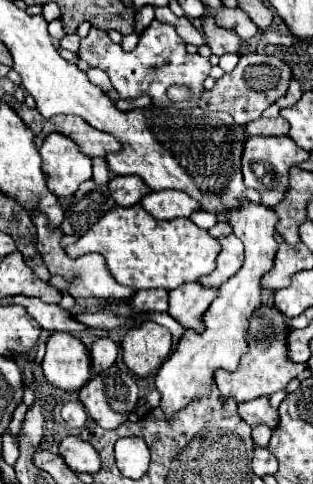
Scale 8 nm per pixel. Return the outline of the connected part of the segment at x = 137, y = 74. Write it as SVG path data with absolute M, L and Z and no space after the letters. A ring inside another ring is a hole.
M156 19L140 35L136 49L132 49L132 51L124 51L118 43L108 43L108 33L92 27L90 33L80 41L78 57L84 59L90 67L104 71L110 77L112 87L120 93L122 99L138 99L142 95L148 95L152 99L152 105L156 105L156 107L176 107L178 109L198 107L200 95L204 93L202 83L210 75L210 61L202 55L190 55L186 51L184 39L178 35L176 27L170 23L160 23ZM170 85L188 85L194 91L194 99L182 102L170 101L166 97L166 89Z

